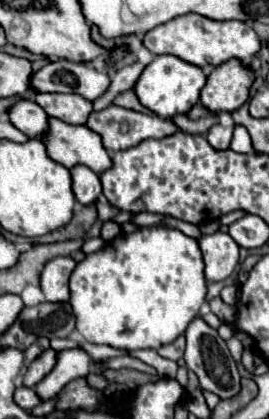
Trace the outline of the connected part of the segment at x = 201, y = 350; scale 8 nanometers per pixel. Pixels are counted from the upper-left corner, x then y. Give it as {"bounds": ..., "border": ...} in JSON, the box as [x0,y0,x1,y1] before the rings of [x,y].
{"bounds":[185,317,241,399],"border":[[[197,317],[185,331],[187,349],[185,349],[185,361],[187,367],[199,377],[201,389],[215,393],[219,399],[231,399],[237,397],[241,391],[241,375],[237,371],[237,365],[225,345],[225,341],[219,337],[217,329],[209,327],[201,317]]]}

